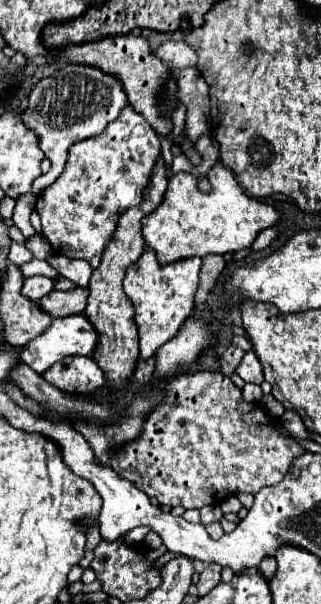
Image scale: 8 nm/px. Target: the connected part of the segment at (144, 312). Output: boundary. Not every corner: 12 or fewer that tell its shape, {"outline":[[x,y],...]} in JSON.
{"outline":[[151,247],[129,265],[141,357],[191,315],[199,257],[161,265]]}

